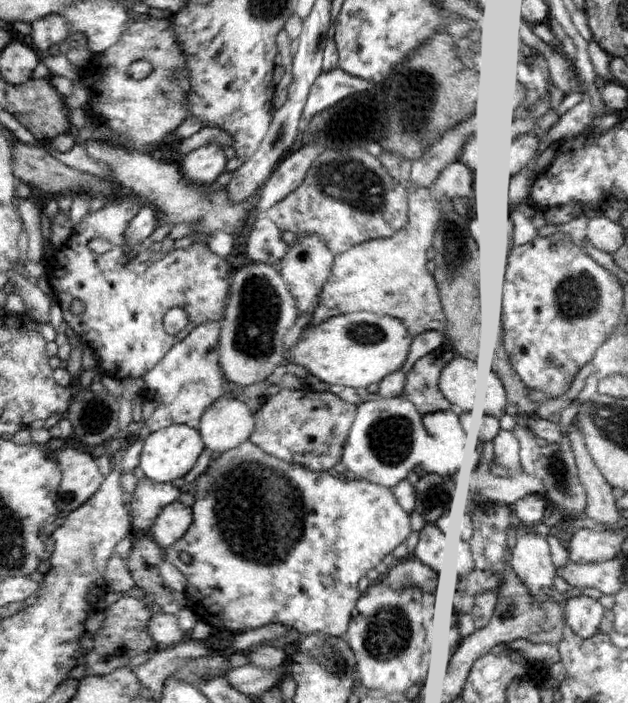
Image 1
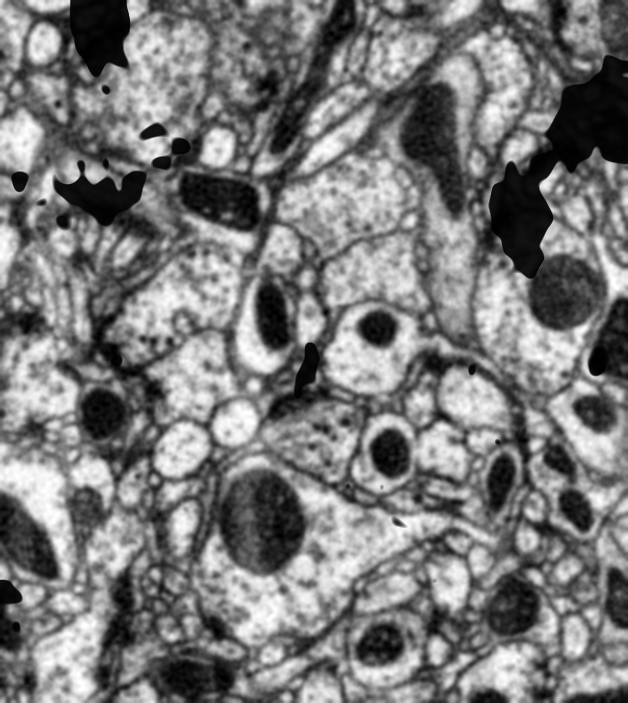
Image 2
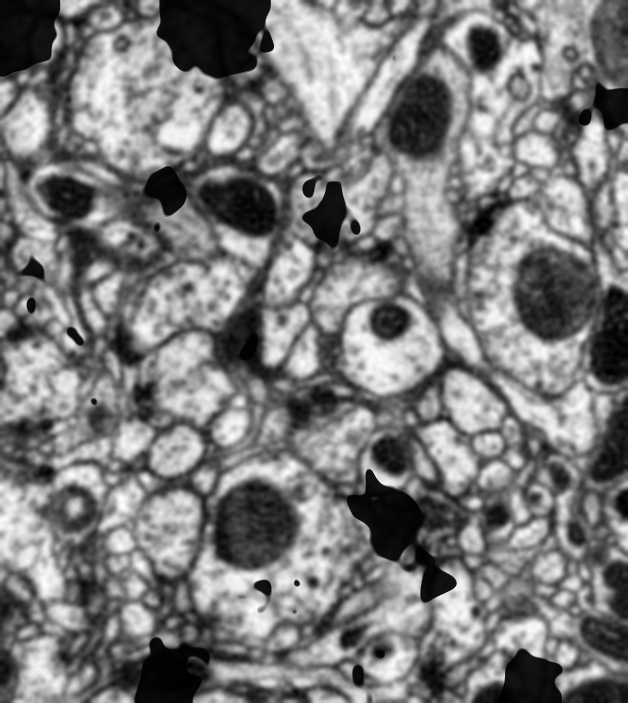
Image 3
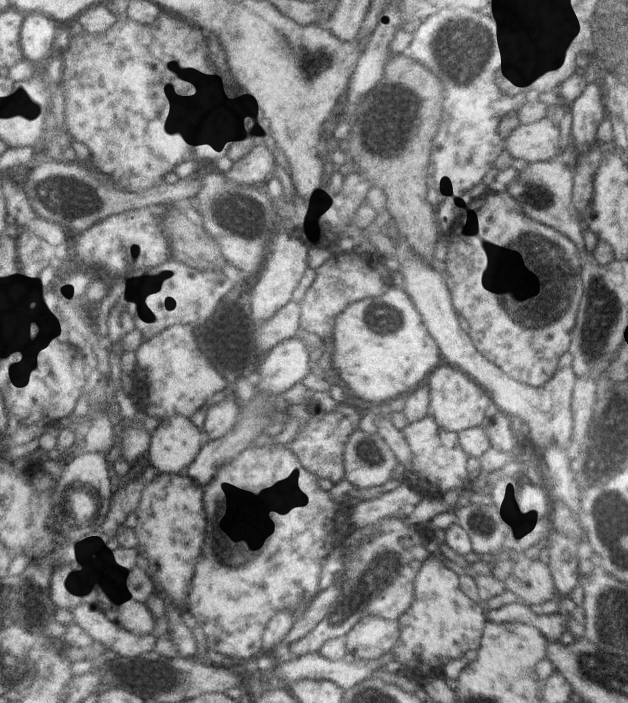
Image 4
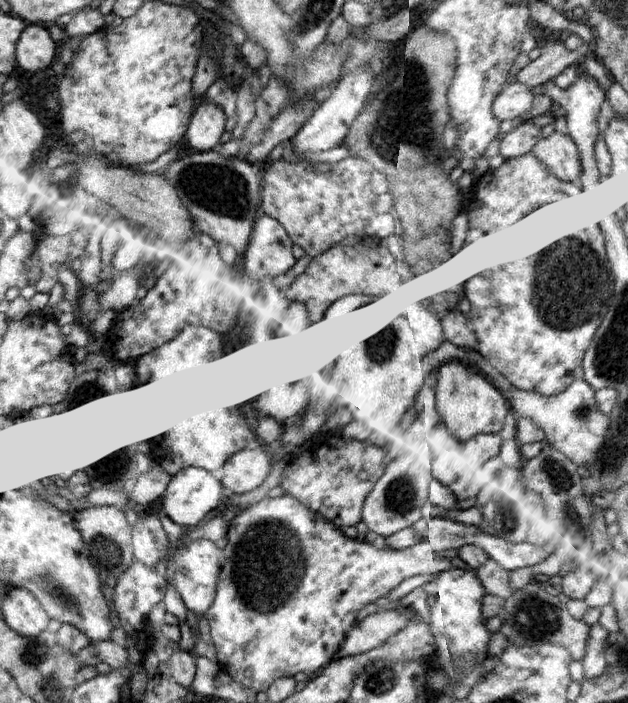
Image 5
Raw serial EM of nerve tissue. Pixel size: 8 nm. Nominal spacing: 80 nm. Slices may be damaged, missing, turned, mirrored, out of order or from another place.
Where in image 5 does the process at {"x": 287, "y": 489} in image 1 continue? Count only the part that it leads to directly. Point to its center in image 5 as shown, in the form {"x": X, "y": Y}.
{"x": 286, "y": 599}

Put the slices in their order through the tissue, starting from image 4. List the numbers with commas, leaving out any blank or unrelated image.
4, 3, 5, 2, 1

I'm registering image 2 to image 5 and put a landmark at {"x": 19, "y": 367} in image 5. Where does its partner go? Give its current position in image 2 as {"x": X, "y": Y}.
{"x": 24, "y": 379}

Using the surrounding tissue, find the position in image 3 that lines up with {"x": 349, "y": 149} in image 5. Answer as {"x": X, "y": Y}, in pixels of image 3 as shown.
{"x": 378, "y": 145}

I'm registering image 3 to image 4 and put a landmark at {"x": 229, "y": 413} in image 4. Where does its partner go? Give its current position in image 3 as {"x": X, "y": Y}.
{"x": 239, "y": 420}

